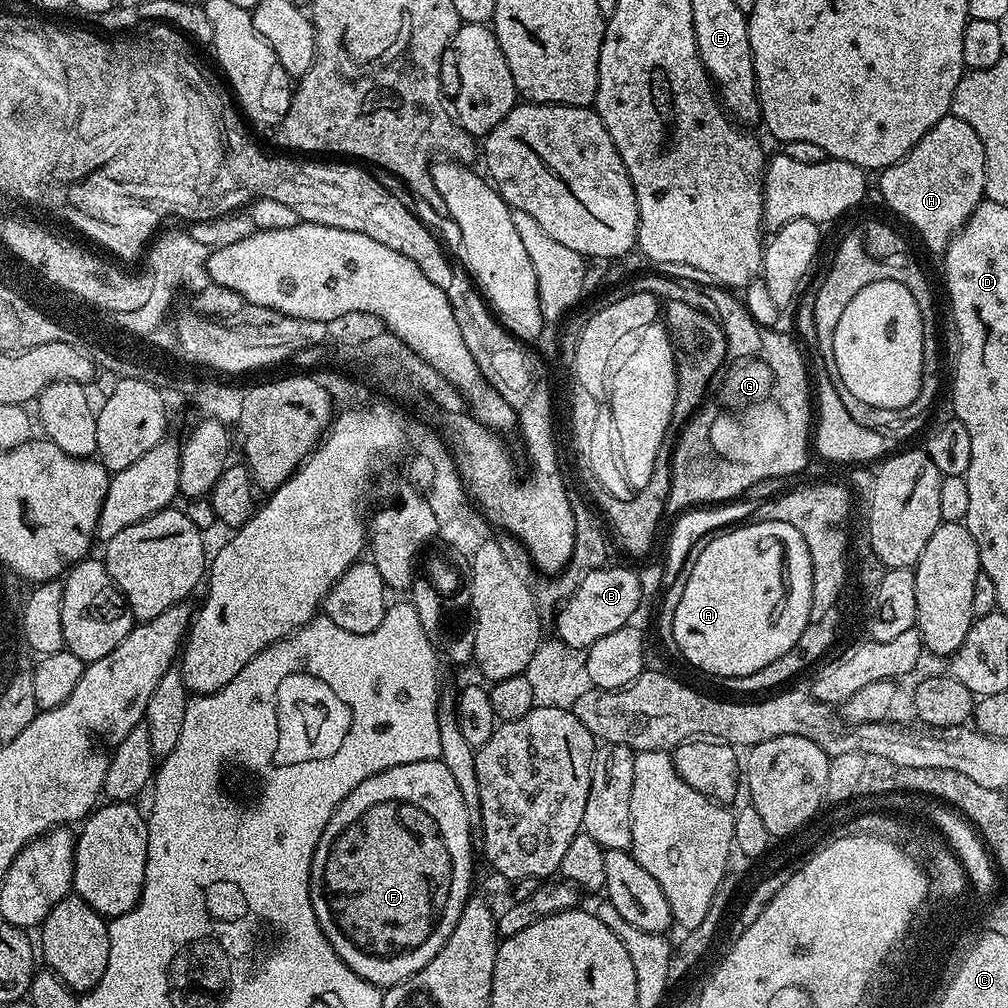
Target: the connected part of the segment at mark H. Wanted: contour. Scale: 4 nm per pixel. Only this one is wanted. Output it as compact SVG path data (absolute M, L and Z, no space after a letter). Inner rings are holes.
M951 114L944 116L896 164L879 173L878 187L887 210L897 212L936 254L943 253L968 215L985 199L986 150L978 130Z

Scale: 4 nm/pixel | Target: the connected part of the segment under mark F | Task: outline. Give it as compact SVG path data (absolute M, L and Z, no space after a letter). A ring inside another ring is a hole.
M423 760L422 762L406 762L402 766L394 766L390 770L382 770L366 782L354 786L350 794L334 810L330 822L322 830L322 834L316 843L316 849L312 855L312 865L308 871L308 897L314 910L314 918L322 930L324 937L334 948L334 954L350 966L358 978L375 984L381 989L387 990L393 984L408 980L422 966L426 966L442 950L442 946L450 938L454 926L464 909L464 903L470 899L468 892L472 888L472 851L474 845L470 834L470 822L466 814L466 805L462 800L461 791L454 782L443 762L439 760Z

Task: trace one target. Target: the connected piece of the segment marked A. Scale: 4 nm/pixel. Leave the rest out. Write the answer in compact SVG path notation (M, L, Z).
M779 518L772 520L760 520L757 524L744 522L731 530L721 531L716 534L716 542L700 558L696 571L692 573L692 579L688 583L688 590L685 592L684 603L680 604L679 612L676 615L676 637L680 641L684 651L680 654L683 662L693 664L700 672L709 672L712 676L745 676L762 670L762 666L770 666L770 662L783 660L787 651L798 642L799 635L805 630L808 622L812 620L812 599L814 598L814 574L810 566L810 550L806 550L806 538L790 526L790 522L782 522Z

